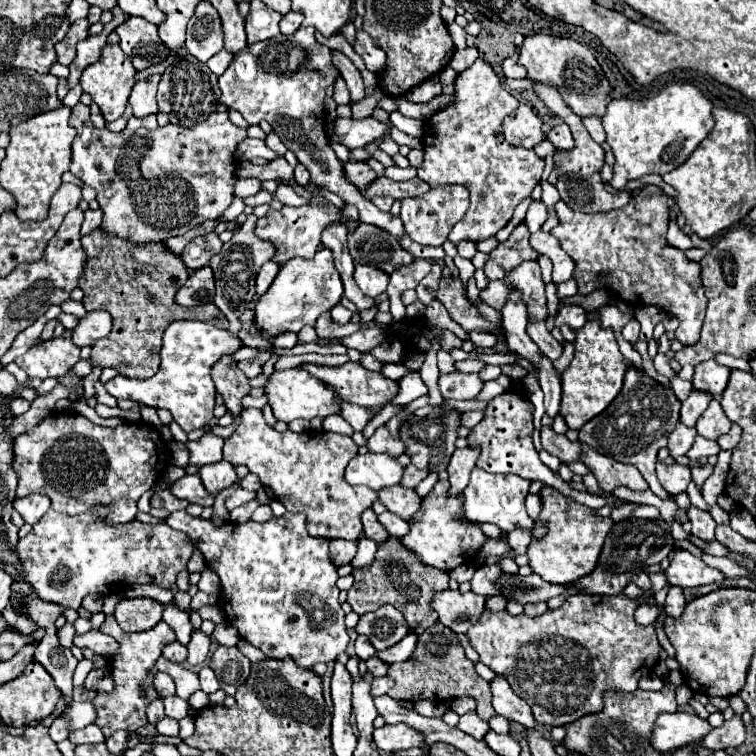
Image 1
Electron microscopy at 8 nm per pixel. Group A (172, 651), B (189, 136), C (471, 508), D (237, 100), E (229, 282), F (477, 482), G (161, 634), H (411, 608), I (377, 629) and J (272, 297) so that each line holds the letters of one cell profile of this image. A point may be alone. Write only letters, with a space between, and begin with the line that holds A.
A
B
C F
D
E
G
H
I
J

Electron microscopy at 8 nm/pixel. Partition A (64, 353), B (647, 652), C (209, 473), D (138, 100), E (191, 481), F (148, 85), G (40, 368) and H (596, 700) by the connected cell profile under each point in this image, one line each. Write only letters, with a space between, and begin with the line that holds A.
A G
B H
C
D F
E

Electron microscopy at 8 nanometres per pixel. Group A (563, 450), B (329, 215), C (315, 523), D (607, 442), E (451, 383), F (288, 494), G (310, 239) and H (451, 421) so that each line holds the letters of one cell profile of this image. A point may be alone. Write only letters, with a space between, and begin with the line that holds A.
A
B G
C F
D
E
H

